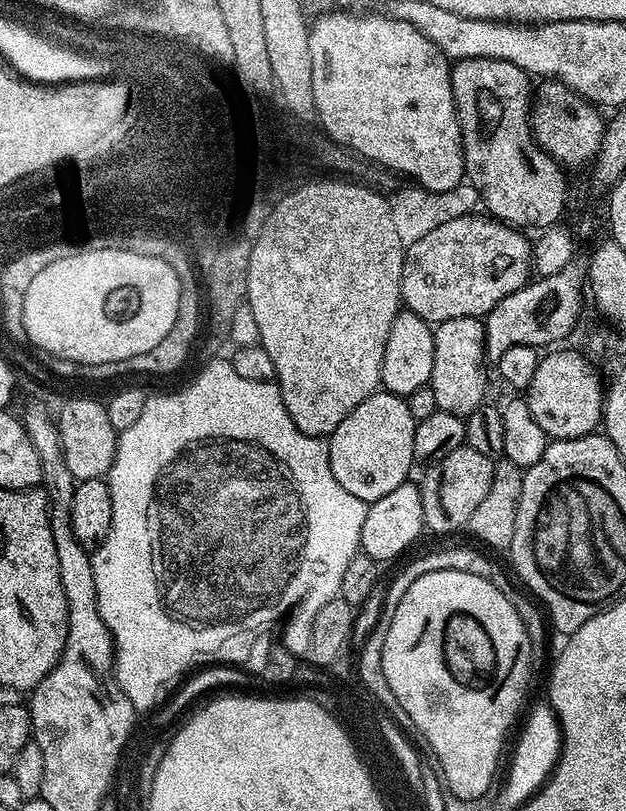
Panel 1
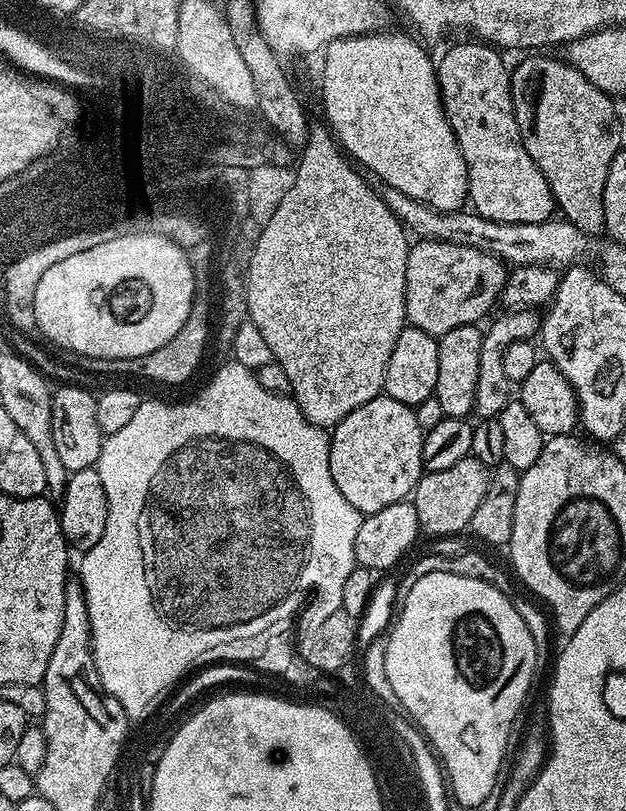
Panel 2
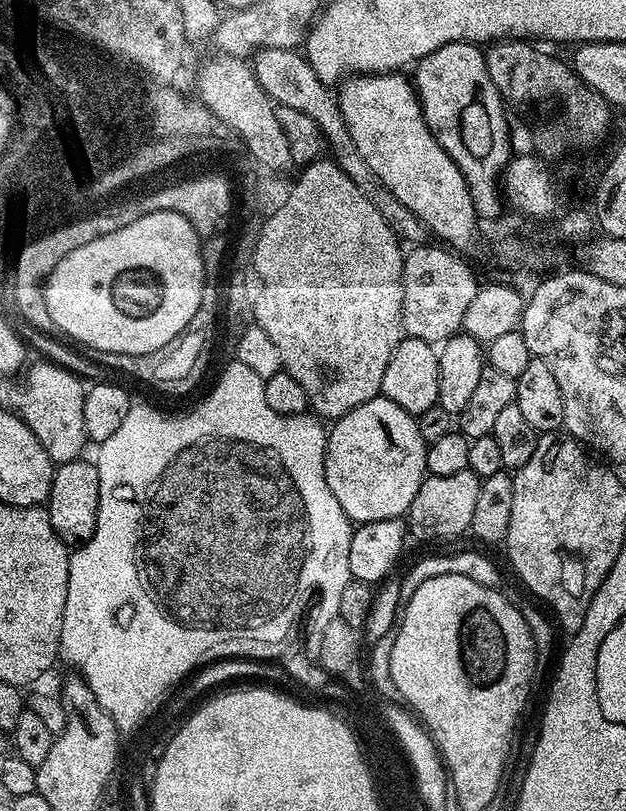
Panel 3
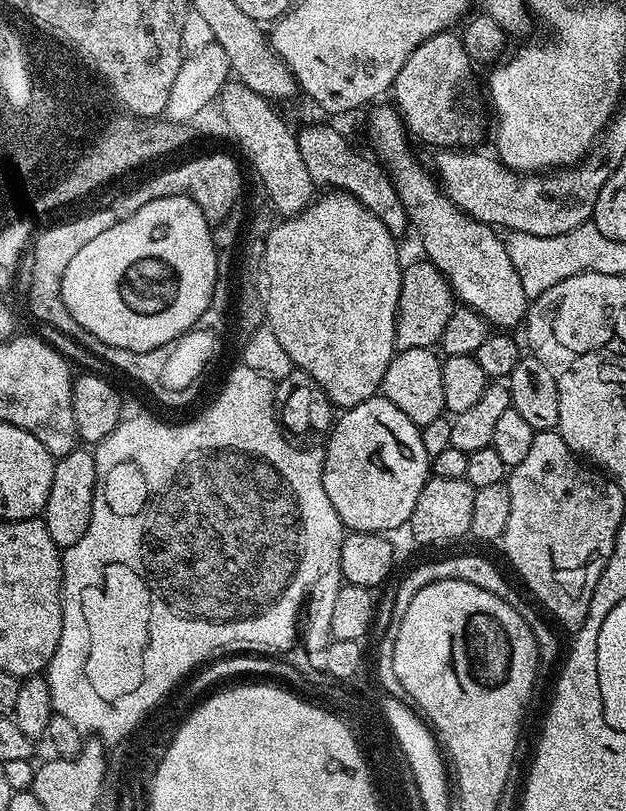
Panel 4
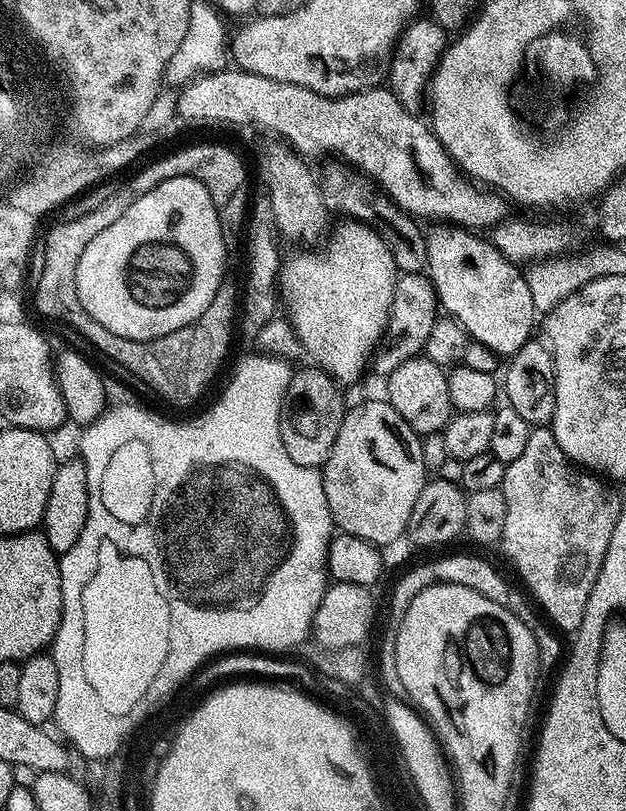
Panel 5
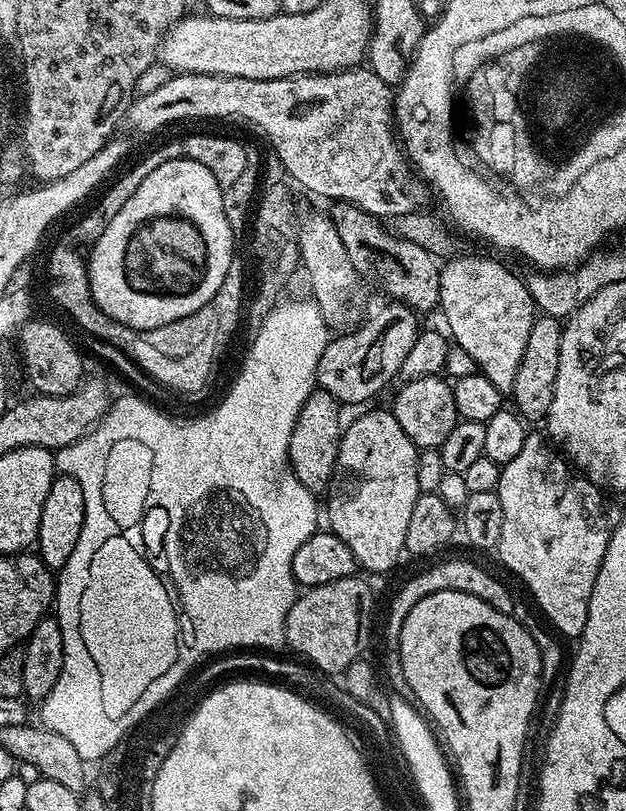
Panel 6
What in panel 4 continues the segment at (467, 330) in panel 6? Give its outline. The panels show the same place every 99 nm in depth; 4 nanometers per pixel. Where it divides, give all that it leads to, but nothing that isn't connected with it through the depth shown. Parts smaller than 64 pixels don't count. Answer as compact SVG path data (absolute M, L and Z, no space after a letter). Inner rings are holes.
M395 107L376 108L369 114L368 140L372 143L371 151L382 161L382 167L406 210L409 225L414 232L416 228L417 234L420 235L420 244L424 247L423 255L447 278L457 301L463 307L473 308L479 316L483 316L488 321L493 329L512 330L519 320L521 323L528 315L530 298L526 290L522 290L518 270L514 270L514 262L510 262L510 254L506 254L501 233L493 225L478 222L470 214L466 214L444 193L439 179L429 169L428 173L424 169L423 162L412 153L413 141Z

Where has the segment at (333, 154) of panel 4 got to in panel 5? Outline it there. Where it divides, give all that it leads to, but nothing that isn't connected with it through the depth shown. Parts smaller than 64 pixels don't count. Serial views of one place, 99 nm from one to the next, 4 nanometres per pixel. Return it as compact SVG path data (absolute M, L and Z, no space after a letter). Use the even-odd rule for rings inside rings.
M332 162L332 165L325 170L324 176L322 172L319 181L325 210L333 217L340 216L336 218L343 218L345 221L358 224L367 224L369 228L373 228L382 238L382 242L386 242L396 267L401 273L423 273L427 269L426 242L428 237L425 229L419 228L421 225L418 223L417 217L402 211L367 176L353 170L343 162Z

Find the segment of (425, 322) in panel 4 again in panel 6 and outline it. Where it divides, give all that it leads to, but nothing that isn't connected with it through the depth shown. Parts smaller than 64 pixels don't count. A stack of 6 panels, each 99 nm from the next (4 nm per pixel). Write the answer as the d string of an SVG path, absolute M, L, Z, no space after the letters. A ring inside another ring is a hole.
M388 302L381 312L365 319L351 334L340 334L329 339L322 358L318 358L316 383L319 391L330 394L341 405L364 404L372 400L388 383L399 377L406 354L422 330L417 313L399 302Z

